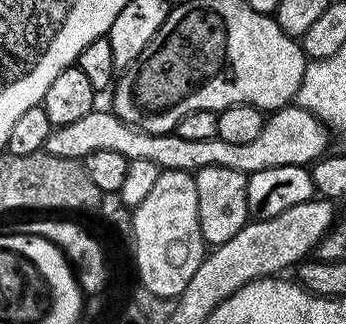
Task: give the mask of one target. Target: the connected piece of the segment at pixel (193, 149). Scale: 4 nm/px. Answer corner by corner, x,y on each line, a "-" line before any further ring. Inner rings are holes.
298,104
283,106
266,115
260,134
249,144
229,144
218,136
209,140
185,140
176,134
149,134
132,126
127,126
120,118
107,110
96,108
72,124
52,129
44,151
61,156
63,159
82,160
93,152
120,152
128,161
133,159
153,160
160,171
186,170
194,172
210,166
237,168
239,172
250,175
265,168
285,168
285,164
310,167
324,154
328,153
327,137
329,131
323,121
313,112

